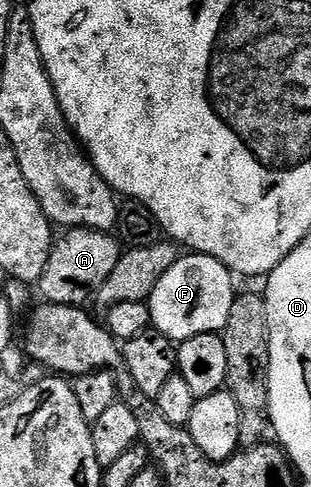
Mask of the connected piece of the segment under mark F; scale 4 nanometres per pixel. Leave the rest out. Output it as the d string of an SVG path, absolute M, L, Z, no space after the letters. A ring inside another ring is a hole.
M184 254L169 273L157 281L149 300L151 327L166 339L182 341L198 335L214 335L225 329L237 294L236 280L228 267L208 255ZM232 279L232 280L231 280Z

